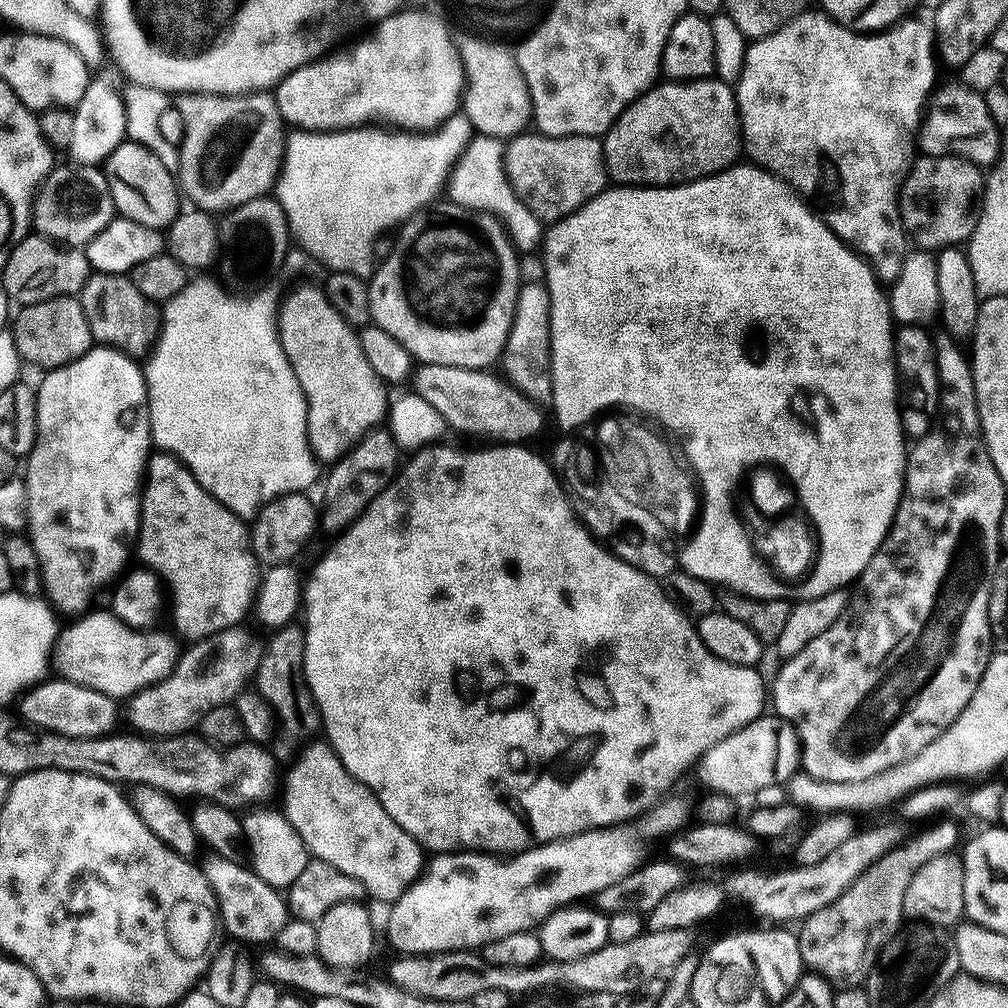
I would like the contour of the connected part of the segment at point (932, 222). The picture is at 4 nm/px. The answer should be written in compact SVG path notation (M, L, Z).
M921 155L920 160L913 164L911 161L900 185L900 220L905 233L911 239L913 236L921 249L939 250L963 245L971 240L972 231L976 229L986 176L979 163L971 164L956 155Z

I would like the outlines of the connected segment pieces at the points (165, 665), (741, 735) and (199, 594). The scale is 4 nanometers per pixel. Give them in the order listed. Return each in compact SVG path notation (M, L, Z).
M92 612L87 616L73 619L76 621L69 628L61 627L59 629L50 657L50 664L54 672L71 684L81 684L83 688L89 688L113 698L121 698L120 696L131 698L139 692L163 685L177 671L176 659L180 656L179 650L176 649L175 642L177 643L177 641L171 635L169 635L170 637L162 636L156 632L157 630L132 628L120 621L116 614L109 614Z
M758 719L711 748L702 761L704 780L712 787L709 789L736 798L768 787L768 772L772 772L772 730L776 726L775 719Z
M164 454L157 455L157 457L157 460L155 457L150 464L151 475L153 472L156 477L153 478L152 482L151 480L149 481L144 494L144 503L142 506L142 536L143 539L148 539L152 544L160 544L160 549L156 552L156 565L154 565L154 568L158 573L159 579L166 585L167 595L168 592L172 595L172 624L176 627L177 632L175 632L175 635L177 637L185 636L186 639L192 640L191 642L199 642L209 638L219 637L220 633L235 629L237 625L239 625L236 623L238 623L247 612L249 615L249 613L253 611L254 601L262 583L260 560L252 553L252 540L248 537L247 526L244 525L247 523L245 523L241 517L237 516L235 512L231 512L228 508L222 507L220 503L213 499L212 495L194 479L187 468L178 466L175 459L169 458Z

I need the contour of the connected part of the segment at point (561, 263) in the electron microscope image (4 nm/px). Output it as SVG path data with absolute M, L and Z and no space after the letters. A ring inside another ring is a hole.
M733 166L733 167L730 167L730 168L726 168L726 169L724 169L724 171L722 171L722 172L717 172L717 173L716 173L716 175L715 175L715 176L706 176L706 177L704 177L704 179L703 179L703 180L689 180L689 181L688 181L688 183L687 183L687 184L673 184L673 185L671 185L671 186L669 186L669 187L666 187L666 188L646 188L646 187L643 187L643 186L608 186L608 187L605 187L605 189L604 189L604 191L602 191L602 192L600 192L600 193L598 193L598 194L597 194L597 196L595 196L595 197L594 197L594 199L593 199L593 200L588 200L588 201L586 201L586 202L585 202L585 204L583 204L583 205L582 205L582 206L581 206L581 208L577 208L577 209L576 209L576 211L575 211L575 212L569 212L569 213L568 213L568 215L566 215L566 216L562 216L562 217L559 217L559 219L557 219L557 220L556 220L556 221L555 221L555 222L552 222L552 223L549 223L549 224L552 224L552 225L550 225L550 226L549 226L549 228L548 228L548 233L546 233L546 234L545 234L545 236L544 236L544 233L543 233L543 236L542 236L542 246L543 246L543 242L544 242L544 276L543 276L543 275L542 275L542 280L543 280L543 283L545 283L545 284L547 284L547 286L548 286L548 293L549 293L549 294L550 294L550 310L551 310L551 311L552 311L552 402L551 402L551 405L550 405L550 411L552 411L552 412L553 412L553 414L554 414L554 415L556 415L556 424L557 424L557 426L558 426L558 427L560 427L560 428L580 428L580 427L582 427L582 426L583 426L583 424L584 424L584 423L586 423L586 422L587 422L587 420L588 420L588 419L590 419L590 418L591 418L591 416L596 416L596 415L598 415L598 414L599 414L599 412L604 412L604 411L606 411L606 410L607 410L607 408L616 408L616 407L618 407L618 406L619 406L619 404L621 404L621 406L622 406L622 407L624 407L624 408L633 408L633 410L634 410L634 411L636 411L636 412L645 412L645 414L646 414L646 415L648 415L648 416L649 416L649 418L648 418L648 417L647 417L647 419L648 419L648 420L649 420L649 421L652 421L652 420L657 420L657 422L658 422L658 423L660 423L660 424L661 424L661 426L662 426L662 427L664 427L664 428L669 428L669 430L670 430L670 431L672 431L672 432L673 432L673 434L674 434L674 435L676 435L676 436L681 436L681 438L682 438L682 439L684 439L684 452L685 452L685 454L686 454L686 455L688 455L688 460L689 460L689 461L688 461L688 460L687 460L687 463L688 463L688 464L689 464L689 465L690 465L690 468L691 468L691 464L690 464L690 463L692 463L692 468L693 468L693 469L692 469L692 468L691 468L691 471L692 471L692 472L693 472L693 473L694 473L694 476L695 476L695 479L696 479L696 480L697 480L697 481L698 481L698 492L699 492L699 495L700 495L700 496L701 496L701 497L702 497L702 511L701 511L701 512L700 512L700 513L699 513L699 516L698 516L698 523L697 523L697 524L696 524L696 525L695 525L695 528L694 528L694 531L693 531L693 532L692 532L692 533L691 533L691 536L692 536L692 535L693 535L693 536L692 536L692 541L690 541L690 542L689 542L689 544L688 544L688 545L686 545L686 546L685 546L685 548L684 548L684 549L682 549L682 550L681 550L681 552L680 552L680 556L679 556L679 552L678 552L678 564L679 564L679 567L680 567L680 568L681 568L681 569L683 569L683 571L685 571L685 572L687 572L687 573L688 573L688 575L689 575L689 576L693 576L693 577L694 577L694 578L696 578L696 579L698 579L698 580L703 580L703 581L704 581L704 583L705 583L705 584L707 584L707 585L709 585L709 586L717 586L717 585L716 585L716 584L721 584L721 586L722 586L722 587L724 587L724 588L728 588L728 589L724 589L724 590L731 590L731 591L732 591L732 592L733 592L733 593L735 593L735 595L738 595L738 596L747 596L747 597L748 597L748 599L750 599L750 600L759 600L759 601L761 601L761 602L767 602L767 601L770 601L770 600L779 600L779 601L781 601L781 602L804 602L804 601L800 601L800 600L808 600L808 599L810 599L810 600L814 600L814 599L816 599L816 598L817 598L817 597L818 597L818 596L824 596L824 595L826 595L826 594L827 594L827 592L832 592L832 591L834 591L834 590L835 590L835 588L840 588L840 587L842 587L842 586L843 586L843 584L848 584L848 583L849 583L849 584L848 584L848 585L851 585L851 584L852 584L852 583L853 583L853 581L855 581L855 580L856 580L856 579L857 579L857 577L859 577L859 575L860 575L860 573L861 573L861 572L863 572L863 571L864 571L864 568L865 568L865 566L867 566L867 564L868 564L868 563L869 563L869 562L870 562L870 558L871 558L871 557L872 557L872 556L873 556L873 555L874 555L874 553L876 553L876 551L878 551L878 550L879 550L879 549L880 549L880 544L881 544L881 543L882 543L882 541L884 541L884 538L885 538L885 536L887 536L887 535L888 535L888 530L889 530L889 528L891 528L891 526L892 526L892 519L894 519L894 518L895 518L895 516L896 516L896 508L897 508L897 506L899 506L899 504L900 504L900 497L901 497L901 495L902 495L902 493L903 493L903 490L904 490L904 472L905 472L905 469L906 469L906 444L905 444L905 448L904 448L904 443L906 443L906 437L905 437L905 434L904 434L904 430L903 430L903 428L901 428L901 427L900 427L900 409L899 409L899 407L898 407L898 389L897 389L897 387L896 387L896 365L895 365L895 363L894 363L894 357L893 357L893 355L892 355L892 337L893 337L893 335L894 335L894 320L893 320L893 318L892 318L892 316L891 316L891 315L890 315L890 311L889 311L889 301L888 301L888 300L887 300L887 299L884 299L884 296L881 296L881 294L880 294L880 293L879 293L879 292L878 292L878 290L879 290L879 287L878 287L878 286L877 286L877 283L876 283L876 282L875 282L875 279L874 279L874 278L873 278L873 276L872 276L872 274L871 274L871 271L870 271L870 270L869 270L869 269L868 269L868 268L867 268L867 267L866 267L866 266L865 266L865 264L864 264L864 262L863 262L863 261L862 261L862 260L860 260L860 259L858 259L858 258L857 258L857 256L856 256L856 254L855 254L855 253L854 253L854 252L852 252L852 250L851 250L851 249L850 249L850 248L848 248L848 246L847 246L847 245L846 245L846 244L844 244L844 242L843 242L843 241L840 241L840 239L839 239L839 238L837 238L837 237L836 237L836 236L835 236L835 234L834 234L834 233L832 233L832 231L830 231L830 229L829 229L829 228L827 228L827 226L826 226L826 225L825 225L825 224L824 224L824 222L823 222L823 220L821 220L821 219L820 219L820 217L819 217L819 216L817 216L817 215L816 215L816 213L815 213L815 211L813 211L813 209L812 209L812 208L811 208L811 207L809 207L809 205L808 205L808 204L807 204L807 203L804 203L804 202L801 202L801 201L800 201L800 200L799 200L799 199L798 199L798 197L797 197L797 195L796 195L796 193L795 193L795 192L793 192L793 191L792 191L792 189L791 189L791 188L789 188L789 187L788 187L788 185L787 185L787 184L785 184L785 183L784 183L784 182L783 182L783 181L780 181L780 180L779 180L779 179L777 179L777 177L776 177L776 176L774 176L774 175L772 175L772 174L771 174L771 173L768 173L768 172L766 172L766 171L764 171L764 169L762 169L762 168L758 168L758 167L755 167L755 166L747 166L747 167L748 167L748 168L740 168L740 167L741 167L741 166Z

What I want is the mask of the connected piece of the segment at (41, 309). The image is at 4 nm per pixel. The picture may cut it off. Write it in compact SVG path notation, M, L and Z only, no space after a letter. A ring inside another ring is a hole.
M50 296L47 298L37 299L37 304L28 304L20 313L15 313L14 324L16 320L16 328L14 327L14 335L16 338L16 349L20 355L21 361L25 365L37 364L43 370L51 370L61 368L67 364L73 364L74 361L80 360L87 355L94 347L92 341L92 328L94 332L94 324L88 321L88 316L84 313L84 308L79 304L76 296Z

